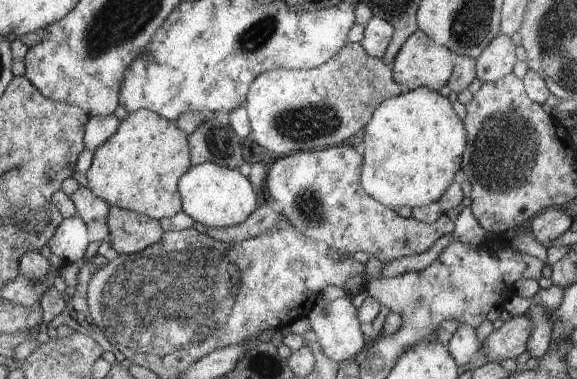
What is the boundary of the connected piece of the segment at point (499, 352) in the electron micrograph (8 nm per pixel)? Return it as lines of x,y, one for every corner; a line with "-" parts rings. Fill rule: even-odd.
526,313
512,316
507,322
503,322
499,329
492,332
481,343
482,353
488,357
488,361
504,361
516,359
518,355
527,349
527,341
532,333
532,321

